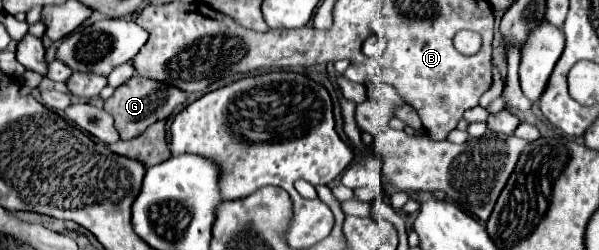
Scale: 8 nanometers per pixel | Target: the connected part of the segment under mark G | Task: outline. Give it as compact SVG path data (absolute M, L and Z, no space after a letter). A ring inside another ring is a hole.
M132 76L126 84L118 86L116 92L104 102L104 110L114 116L114 126L120 134L120 140L132 140L140 136L150 124L158 120L166 120L180 104L184 104L186 92L168 86L156 84L156 80L146 80L142 76Z

